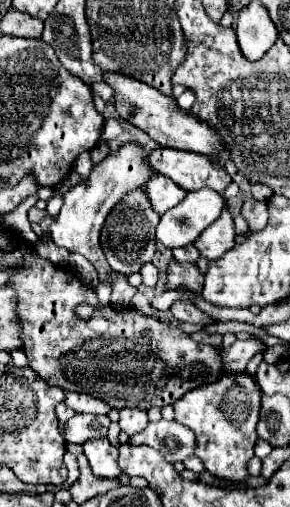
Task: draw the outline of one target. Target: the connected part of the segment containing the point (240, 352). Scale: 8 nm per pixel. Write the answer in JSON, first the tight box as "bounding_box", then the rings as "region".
{"bounding_box":[220,339,262,373],"region":[[[250,339],[250,341],[236,341],[232,347],[222,349],[220,357],[222,357],[224,371],[226,373],[242,373],[242,371],[246,371],[248,361],[258,351],[262,351],[262,343],[254,341],[254,339]]]}

